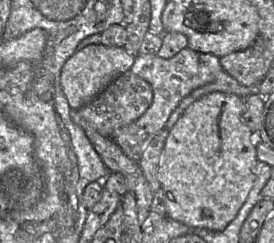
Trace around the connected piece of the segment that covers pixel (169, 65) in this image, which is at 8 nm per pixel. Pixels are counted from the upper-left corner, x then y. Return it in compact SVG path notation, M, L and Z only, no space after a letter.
M186 47L169 59L161 58L158 55L139 54L135 57L130 71L151 85L152 102L136 121L116 129L111 135L111 139L130 159L138 163L146 140L165 129L167 120L181 100L195 89L214 82L223 69L219 57Z

